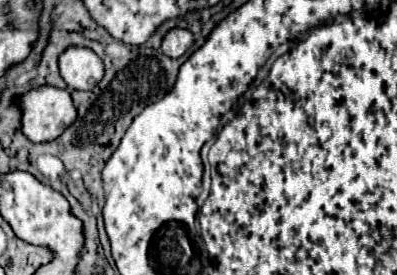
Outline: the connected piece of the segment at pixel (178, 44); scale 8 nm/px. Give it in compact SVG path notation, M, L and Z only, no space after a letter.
M173 27L165 33L161 41L161 51L167 53L167 57L181 57L193 43L193 35L187 29Z

